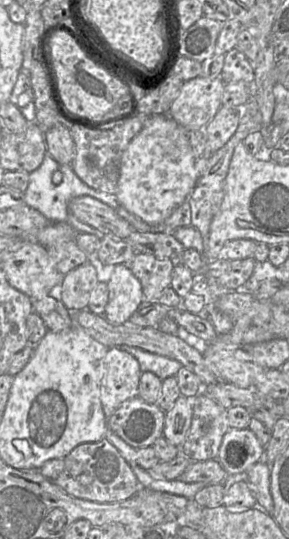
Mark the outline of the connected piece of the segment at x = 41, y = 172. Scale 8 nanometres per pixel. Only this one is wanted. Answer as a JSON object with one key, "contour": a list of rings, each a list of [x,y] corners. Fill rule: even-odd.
{"contour":[[[47,152],[41,165],[36,170],[29,173],[29,183],[27,189],[23,192],[23,195],[24,204],[39,211],[50,222],[66,222],[71,225],[78,233],[101,235],[96,228],[93,228],[92,226],[80,221],[69,211],[70,200],[78,196],[91,196],[109,205],[136,231],[145,232],[145,230],[148,231],[151,228],[150,226],[146,225],[140,218],[129,213],[118,201],[115,194],[100,192],[89,187],[83,181],[81,181],[79,177],[74,173],[71,165],[59,164]],[[55,171],[60,171],[62,173],[62,180],[59,184],[54,184],[52,182],[52,175]]]}

